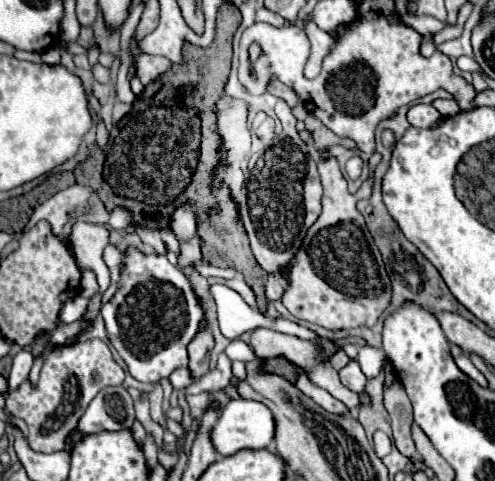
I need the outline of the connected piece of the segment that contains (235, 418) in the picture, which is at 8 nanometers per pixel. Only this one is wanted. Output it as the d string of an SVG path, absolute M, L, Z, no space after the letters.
M230 400L214 430L212 430L212 444L214 444L214 450L222 456L232 456L244 448L248 450L262 450L266 448L270 442L274 440L274 418L272 418L272 412L262 404L262 402L254 402L254 400Z

